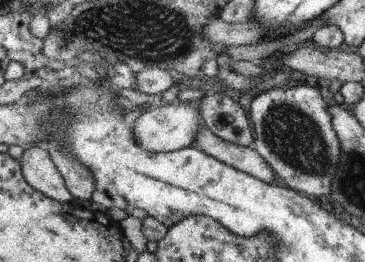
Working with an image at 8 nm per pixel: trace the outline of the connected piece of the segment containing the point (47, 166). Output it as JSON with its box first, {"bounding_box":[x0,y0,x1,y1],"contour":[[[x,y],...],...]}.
{"bounding_box":[18,145,74,203],"contour":[[[29,145],[22,149],[18,163],[23,178],[30,188],[60,203],[74,202],[74,198],[65,188],[61,175],[42,145]]]}

